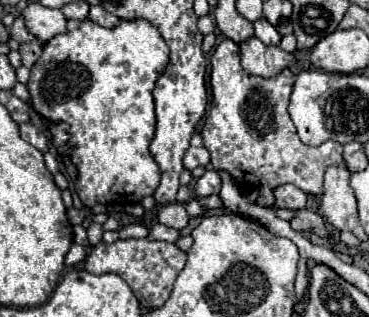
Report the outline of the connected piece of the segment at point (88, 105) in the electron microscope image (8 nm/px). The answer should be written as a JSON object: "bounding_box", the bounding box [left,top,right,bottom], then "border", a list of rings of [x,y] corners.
{"bounding_box":[27,18,169,206],"border":[[[85,18],[85,20],[67,20],[67,32],[63,34],[57,34],[53,36],[45,48],[43,48],[43,54],[39,56],[39,60],[35,62],[35,66],[31,68],[31,78],[27,82],[27,88],[29,88],[29,96],[31,96],[31,108],[45,120],[55,120],[55,122],[65,122],[69,126],[69,148],[67,148],[67,156],[69,160],[73,162],[73,166],[77,168],[77,180],[75,180],[75,190],[81,198],[81,202],[85,206],[95,206],[95,204],[105,204],[105,206],[119,206],[119,204],[137,204],[141,198],[149,196],[157,184],[159,184],[159,168],[157,164],[151,160],[151,154],[149,154],[149,142],[155,134],[155,106],[153,106],[153,94],[151,90],[155,88],[155,82],[157,78],[165,72],[169,64],[169,48],[165,44],[165,40],[161,38],[161,34],[157,32],[157,28],[143,20],[143,18],[137,18],[137,20],[121,20],[115,28],[103,28],[99,26],[97,22]]]}

